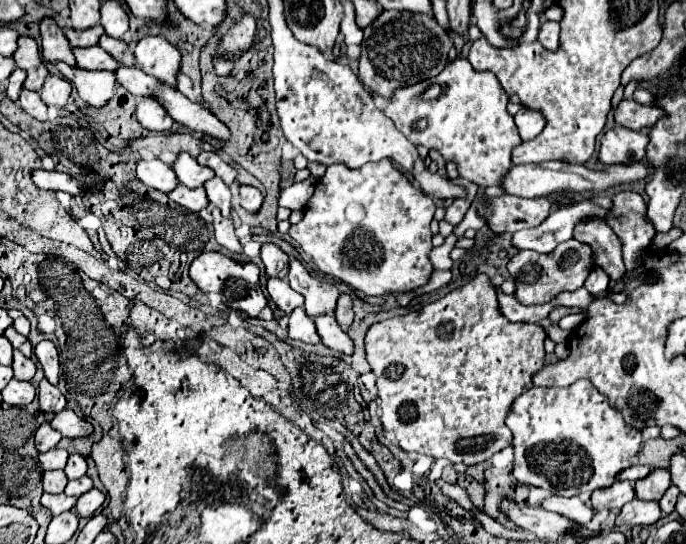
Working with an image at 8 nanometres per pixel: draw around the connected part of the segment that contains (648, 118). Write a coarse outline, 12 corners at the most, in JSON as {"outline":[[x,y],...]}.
{"outline":[[623,99],[615,121],[639,131],[653,127],[665,111],[657,105],[639,105]]}

